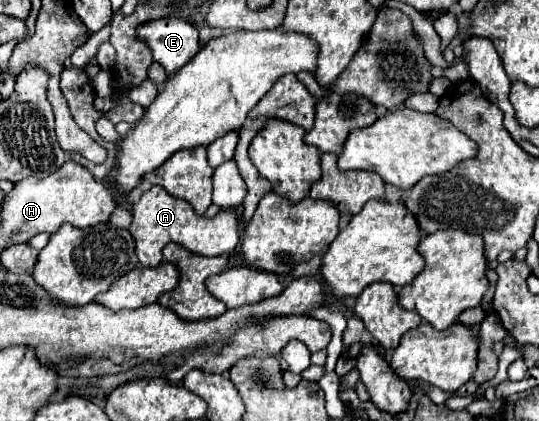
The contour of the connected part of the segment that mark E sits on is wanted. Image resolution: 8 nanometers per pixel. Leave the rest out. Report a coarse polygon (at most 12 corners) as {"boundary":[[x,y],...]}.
{"boundary":[[177,17],[141,23],[137,39],[169,75],[199,51],[197,29]]}

